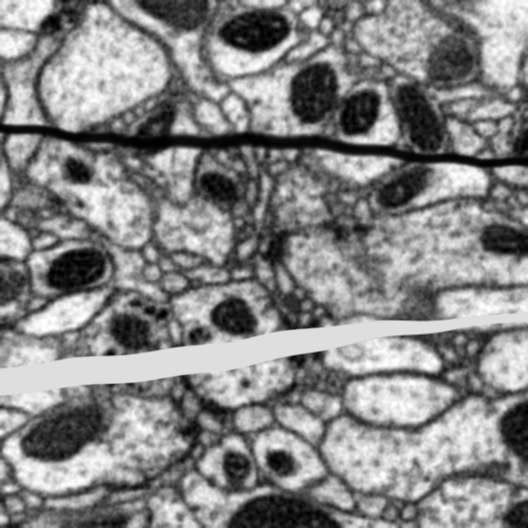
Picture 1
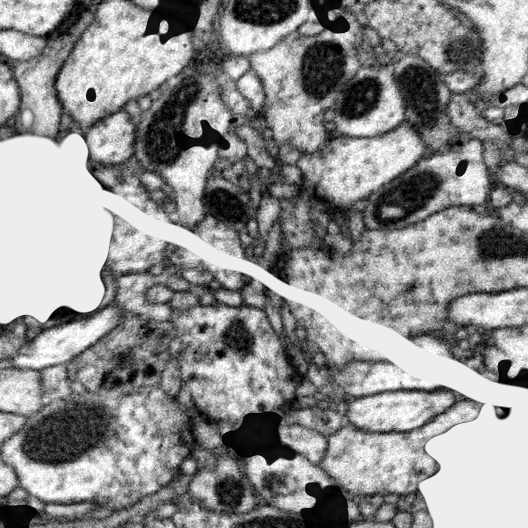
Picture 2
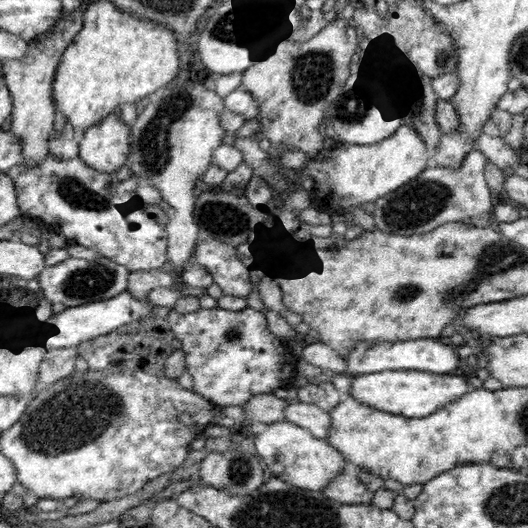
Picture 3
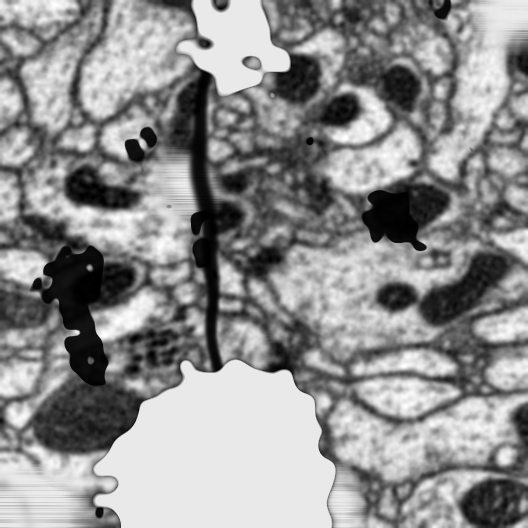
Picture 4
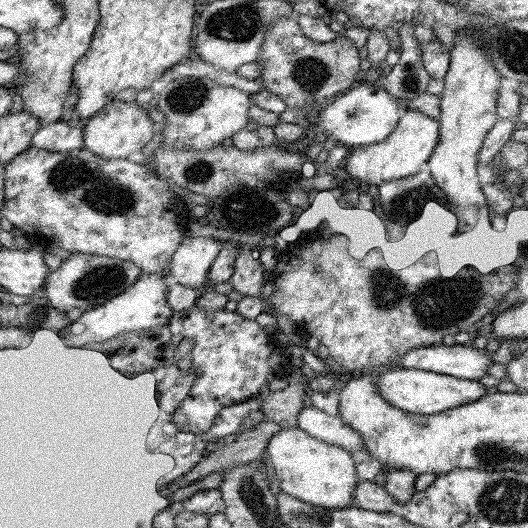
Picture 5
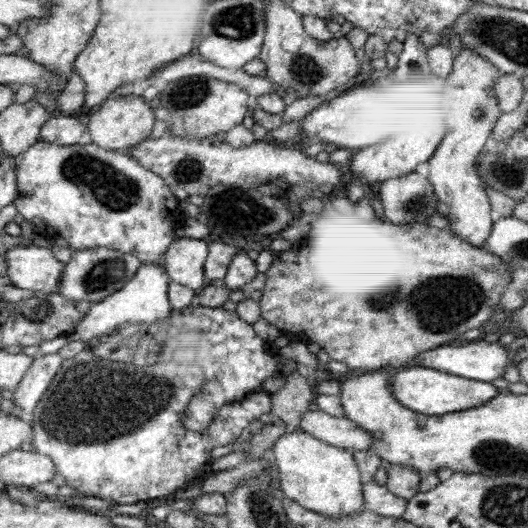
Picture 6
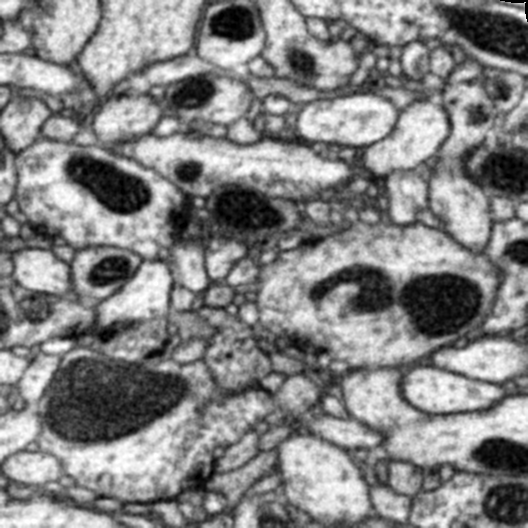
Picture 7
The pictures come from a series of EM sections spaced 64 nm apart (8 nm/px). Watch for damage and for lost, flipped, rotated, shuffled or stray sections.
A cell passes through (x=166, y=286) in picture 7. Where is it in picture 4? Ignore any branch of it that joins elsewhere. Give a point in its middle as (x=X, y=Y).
(x=146, y=307)

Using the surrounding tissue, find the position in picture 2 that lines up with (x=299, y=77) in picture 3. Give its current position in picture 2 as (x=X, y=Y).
(x=307, y=67)

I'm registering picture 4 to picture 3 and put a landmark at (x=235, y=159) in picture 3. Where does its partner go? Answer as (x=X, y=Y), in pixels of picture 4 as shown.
(x=220, y=154)

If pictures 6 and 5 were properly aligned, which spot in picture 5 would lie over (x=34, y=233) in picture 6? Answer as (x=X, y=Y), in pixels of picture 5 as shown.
(x=23, y=239)

